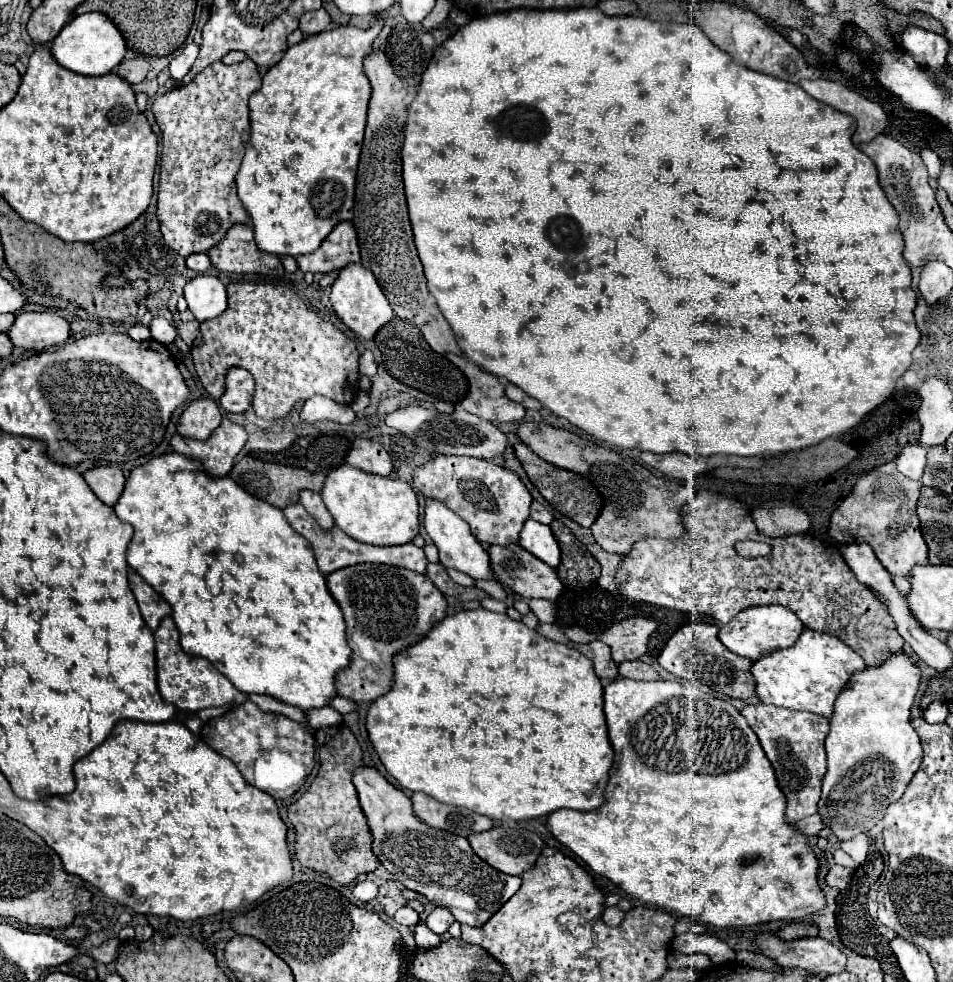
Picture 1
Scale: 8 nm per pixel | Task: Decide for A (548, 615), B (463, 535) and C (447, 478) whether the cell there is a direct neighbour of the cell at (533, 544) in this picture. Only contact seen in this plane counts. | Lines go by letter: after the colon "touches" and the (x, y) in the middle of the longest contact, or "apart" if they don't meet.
A: apart
B: apart
C: touches (521, 529)

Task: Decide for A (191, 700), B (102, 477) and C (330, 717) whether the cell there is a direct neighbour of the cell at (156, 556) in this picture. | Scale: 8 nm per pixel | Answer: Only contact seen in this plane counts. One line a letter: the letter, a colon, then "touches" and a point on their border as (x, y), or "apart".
A: touches (205, 658)
B: touches (121, 493)
C: touches (316, 708)

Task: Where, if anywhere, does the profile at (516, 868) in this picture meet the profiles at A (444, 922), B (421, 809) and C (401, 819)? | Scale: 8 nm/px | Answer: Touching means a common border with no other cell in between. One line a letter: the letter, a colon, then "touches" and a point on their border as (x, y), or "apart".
A: apart
B: touches (482, 831)
C: touches (489, 863)

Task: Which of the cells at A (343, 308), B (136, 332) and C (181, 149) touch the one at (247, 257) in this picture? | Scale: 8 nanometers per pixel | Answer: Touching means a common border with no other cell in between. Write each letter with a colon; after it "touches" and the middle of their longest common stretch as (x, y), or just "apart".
A: apart
B: apart
C: touches (226, 233)

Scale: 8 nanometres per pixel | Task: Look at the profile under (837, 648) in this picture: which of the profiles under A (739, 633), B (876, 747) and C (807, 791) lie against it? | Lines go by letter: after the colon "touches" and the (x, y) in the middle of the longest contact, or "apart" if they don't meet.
A: touches (780, 648)
B: touches (842, 689)
C: touches (796, 709)

